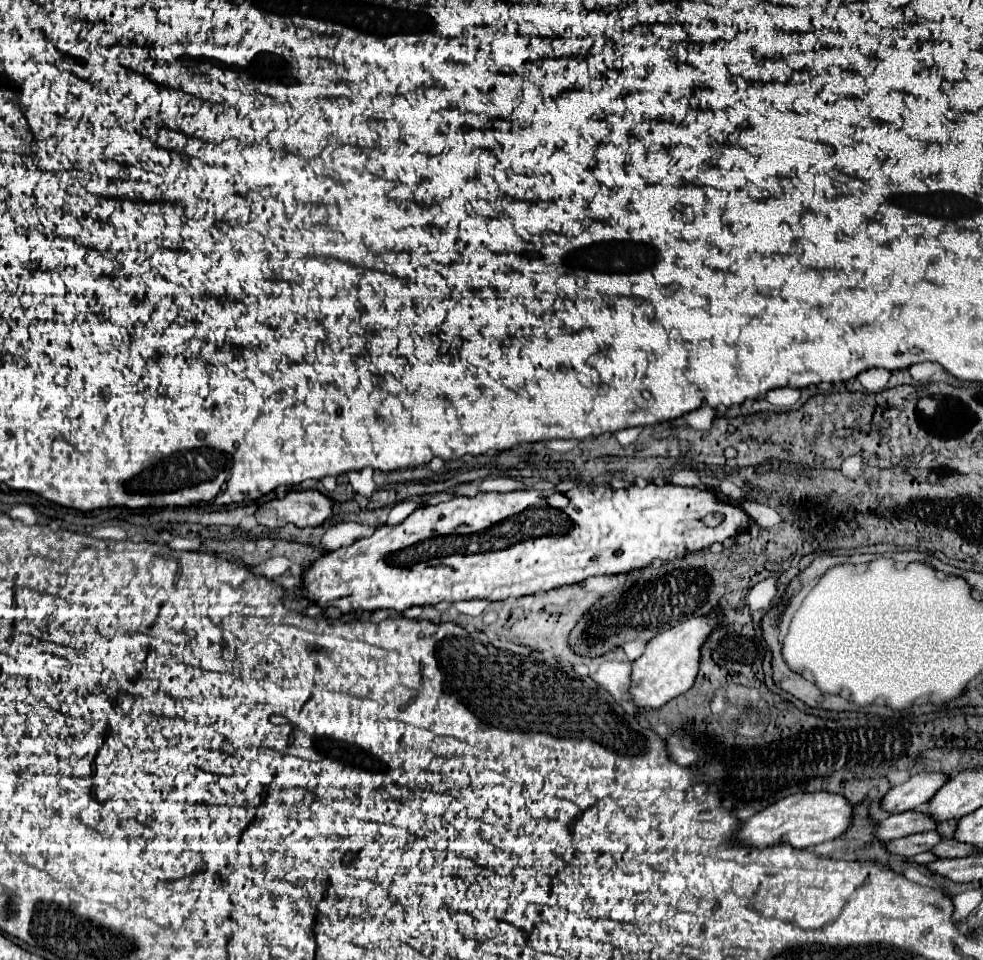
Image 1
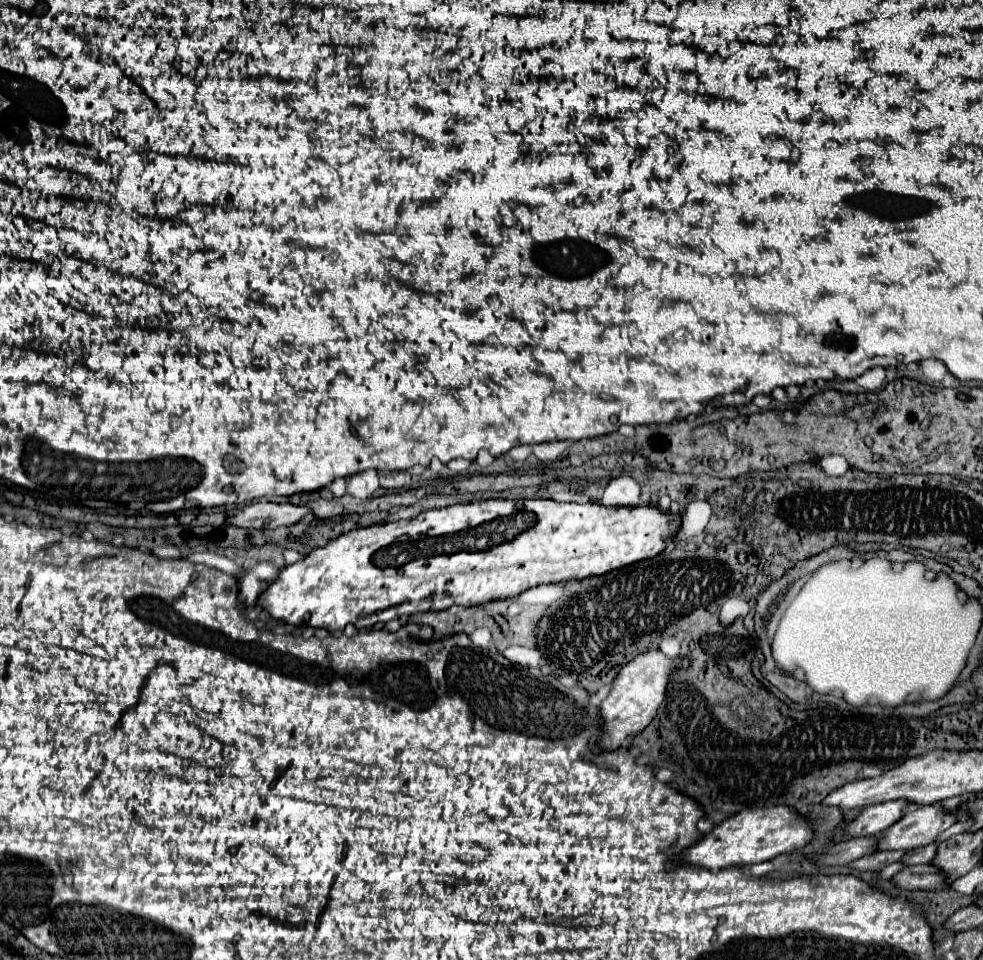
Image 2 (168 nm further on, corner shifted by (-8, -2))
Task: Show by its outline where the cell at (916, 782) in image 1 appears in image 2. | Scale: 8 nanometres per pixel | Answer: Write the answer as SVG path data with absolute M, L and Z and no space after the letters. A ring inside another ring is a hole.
M893 799L865 807L865 811L847 827L847 833L853 837L883 833L887 827L891 827L903 817L903 809L909 805L911 803L907 799Z

